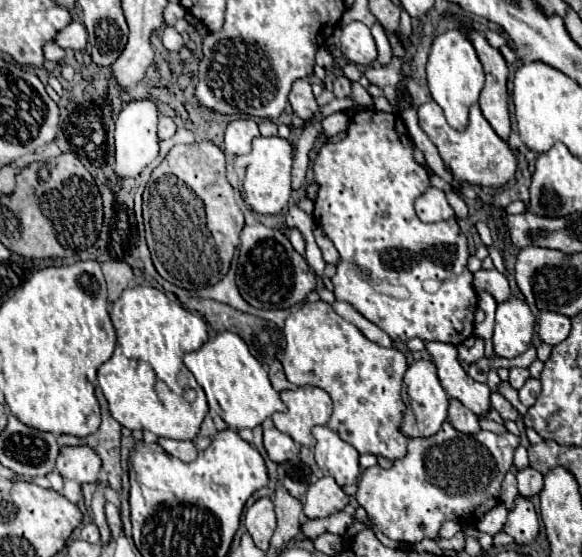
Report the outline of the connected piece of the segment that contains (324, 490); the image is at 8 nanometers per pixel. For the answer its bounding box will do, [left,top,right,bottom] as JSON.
[303,475,355,519]

